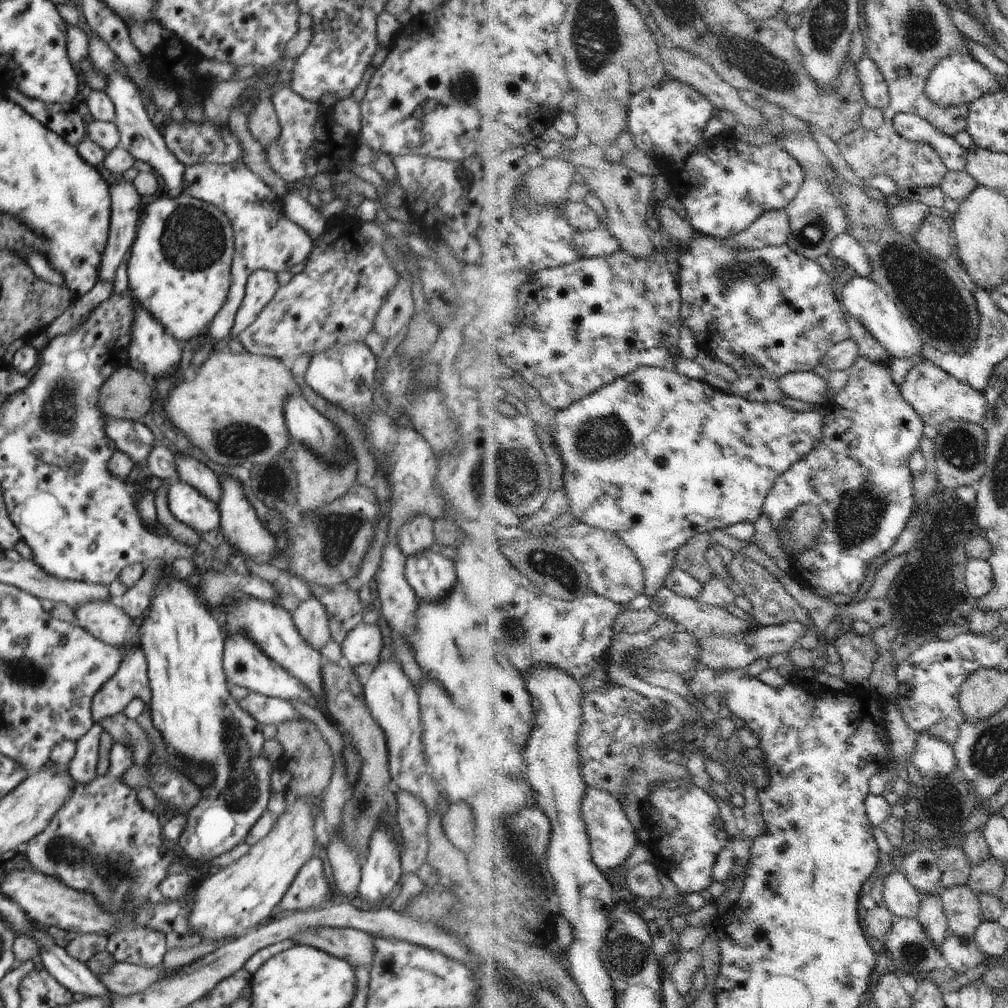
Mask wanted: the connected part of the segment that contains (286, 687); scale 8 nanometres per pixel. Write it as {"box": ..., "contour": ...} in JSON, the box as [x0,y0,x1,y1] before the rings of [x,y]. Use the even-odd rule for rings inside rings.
{"box":[224,629,316,706],"contour":[[[238,629],[224,640],[224,672],[232,684],[238,684],[269,697],[278,697],[285,701],[304,701],[310,706],[316,706],[315,696],[289,672],[286,672],[279,664],[276,664],[262,649],[254,642],[246,631]]]}

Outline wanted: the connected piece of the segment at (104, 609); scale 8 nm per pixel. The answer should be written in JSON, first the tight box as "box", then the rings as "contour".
{"box":[75,601,140,647],"contour":[[[94,601],[75,610],[75,622],[113,647],[128,645],[140,634],[139,622],[110,601]]]}

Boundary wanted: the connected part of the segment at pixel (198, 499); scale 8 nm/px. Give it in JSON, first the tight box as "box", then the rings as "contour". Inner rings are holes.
{"box":[167,480,219,534],"contour":[[[180,480],[169,482],[167,503],[172,514],[198,534],[219,526],[219,506],[197,488]]]}

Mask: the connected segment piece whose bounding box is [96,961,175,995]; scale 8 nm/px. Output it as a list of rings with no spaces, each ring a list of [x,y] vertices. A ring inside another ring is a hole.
[[[115,961],[115,965],[109,968],[106,973],[96,976],[110,993],[129,995],[144,990],[150,984],[171,975],[174,971],[164,971],[161,964],[154,968],[144,968],[143,966]]]

